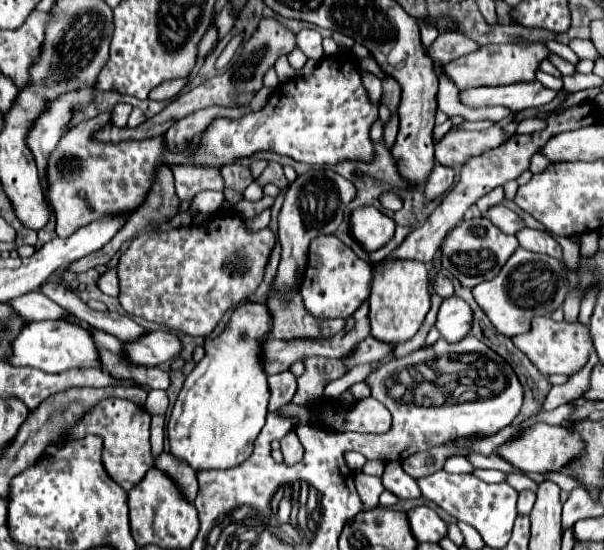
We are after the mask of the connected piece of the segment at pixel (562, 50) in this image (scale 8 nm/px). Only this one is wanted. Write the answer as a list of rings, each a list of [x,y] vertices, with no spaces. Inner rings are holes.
[[[549,41],[547,43],[547,47],[555,53],[555,55],[559,55],[559,57],[563,57],[563,59],[567,59],[569,63],[573,63],[573,65],[577,65],[581,59],[567,47],[567,45],[561,45],[561,43],[557,43],[557,41]]]

